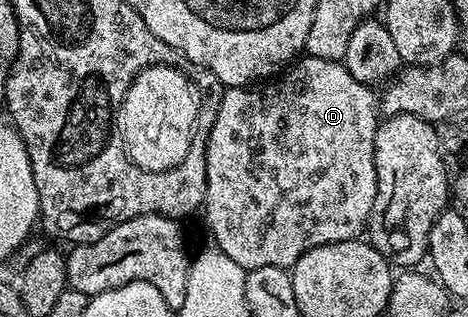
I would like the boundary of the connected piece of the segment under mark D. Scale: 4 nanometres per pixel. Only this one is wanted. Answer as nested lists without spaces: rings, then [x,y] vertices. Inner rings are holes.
[[[302,57],[289,69],[283,70],[273,81],[249,87],[231,87],[223,90],[218,101],[218,112],[209,124],[210,135],[206,141],[206,227],[210,230],[213,246],[220,248],[236,265],[246,271],[264,269],[265,267],[293,267],[296,261],[308,249],[316,249],[320,245],[332,245],[340,241],[357,239],[367,230],[372,213],[372,205],[376,201],[376,161],[374,146],[380,122],[379,100],[367,84],[356,81],[352,73],[348,73],[346,64],[341,61],[324,61],[320,57]]]

